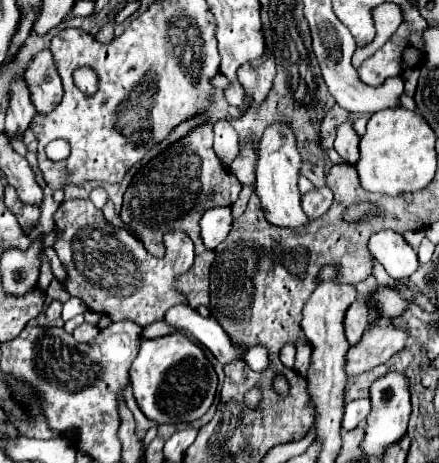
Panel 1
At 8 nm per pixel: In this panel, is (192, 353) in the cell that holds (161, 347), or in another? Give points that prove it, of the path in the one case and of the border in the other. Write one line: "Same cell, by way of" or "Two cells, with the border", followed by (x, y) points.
Same cell, by way of (176, 347)

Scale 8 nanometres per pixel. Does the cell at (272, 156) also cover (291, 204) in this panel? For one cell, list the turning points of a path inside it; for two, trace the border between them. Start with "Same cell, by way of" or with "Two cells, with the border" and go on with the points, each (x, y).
Same cell, by way of (281, 180)

